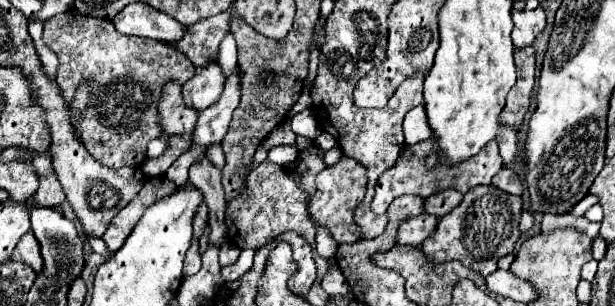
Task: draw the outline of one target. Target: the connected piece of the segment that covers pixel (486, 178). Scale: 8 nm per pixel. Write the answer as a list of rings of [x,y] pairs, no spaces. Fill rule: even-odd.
[[[432,138],[426,142],[420,142],[416,146],[404,146],[404,150],[400,152],[400,160],[392,166],[392,170],[388,170],[388,172],[384,172],[384,176],[380,176],[380,184],[376,186],[376,196],[372,200],[372,210],[376,210],[378,214],[384,214],[388,210],[390,202],[400,194],[418,194],[422,198],[428,198],[436,192],[446,190],[446,188],[456,188],[458,192],[466,194],[474,186],[490,184],[492,176],[496,176],[496,172],[502,168],[498,144],[492,142],[492,144],[486,144],[486,148],[480,150],[476,156],[472,156],[472,160],[466,160],[464,164],[458,164],[456,168],[444,168],[440,164],[440,168],[434,168],[432,172],[428,172],[428,168],[424,168],[424,160],[428,156],[428,150],[432,152],[430,142],[432,142]],[[412,190],[416,190],[416,192],[412,192]]]

